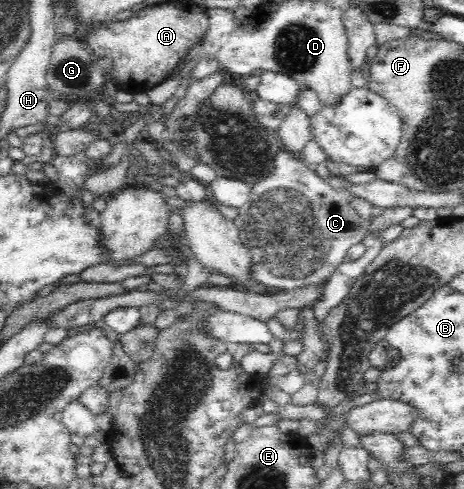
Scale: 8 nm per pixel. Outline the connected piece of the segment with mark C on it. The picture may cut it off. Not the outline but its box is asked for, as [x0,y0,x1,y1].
[234,150,372,293]

